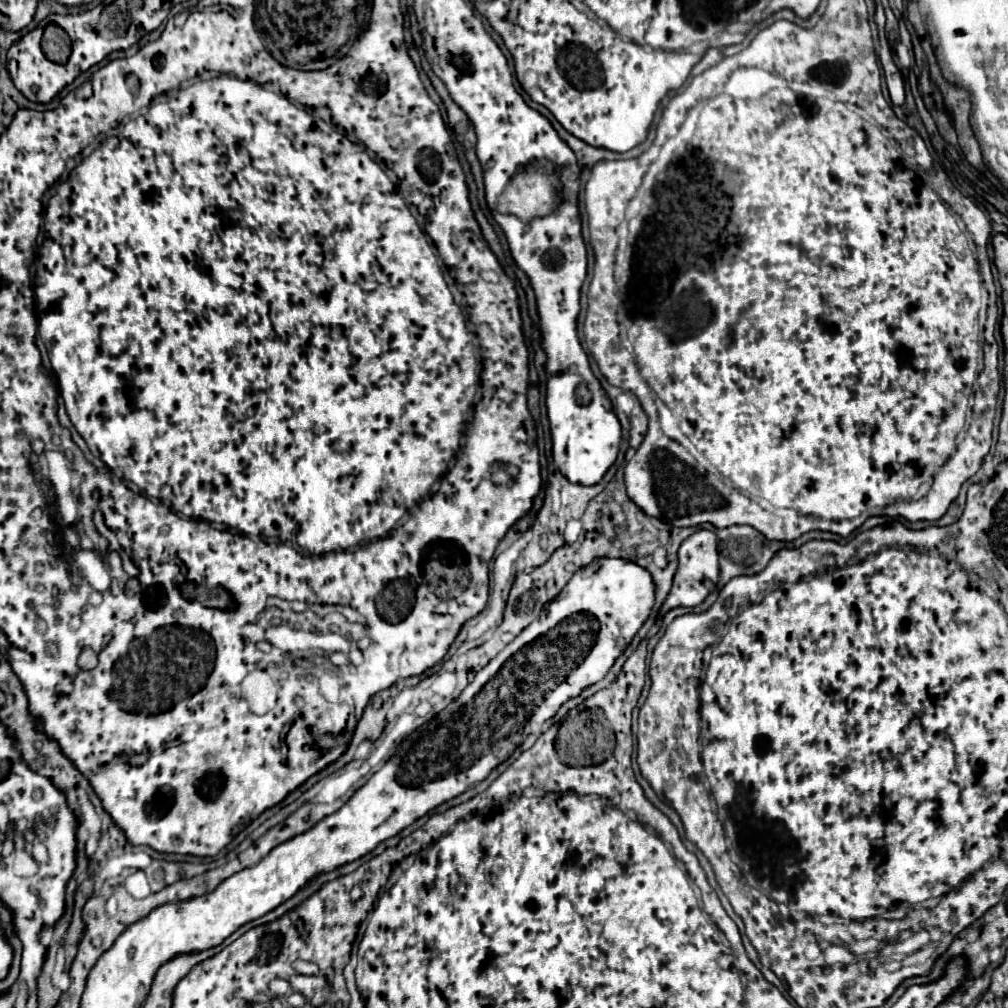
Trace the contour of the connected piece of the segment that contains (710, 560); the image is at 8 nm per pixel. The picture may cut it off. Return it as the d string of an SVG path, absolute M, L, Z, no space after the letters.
M697 530L693 532L679 548L679 568L673 580L673 588L663 602L661 610L669 612L677 606L699 606L717 586L719 580L719 552L717 552L717 538L711 530Z

